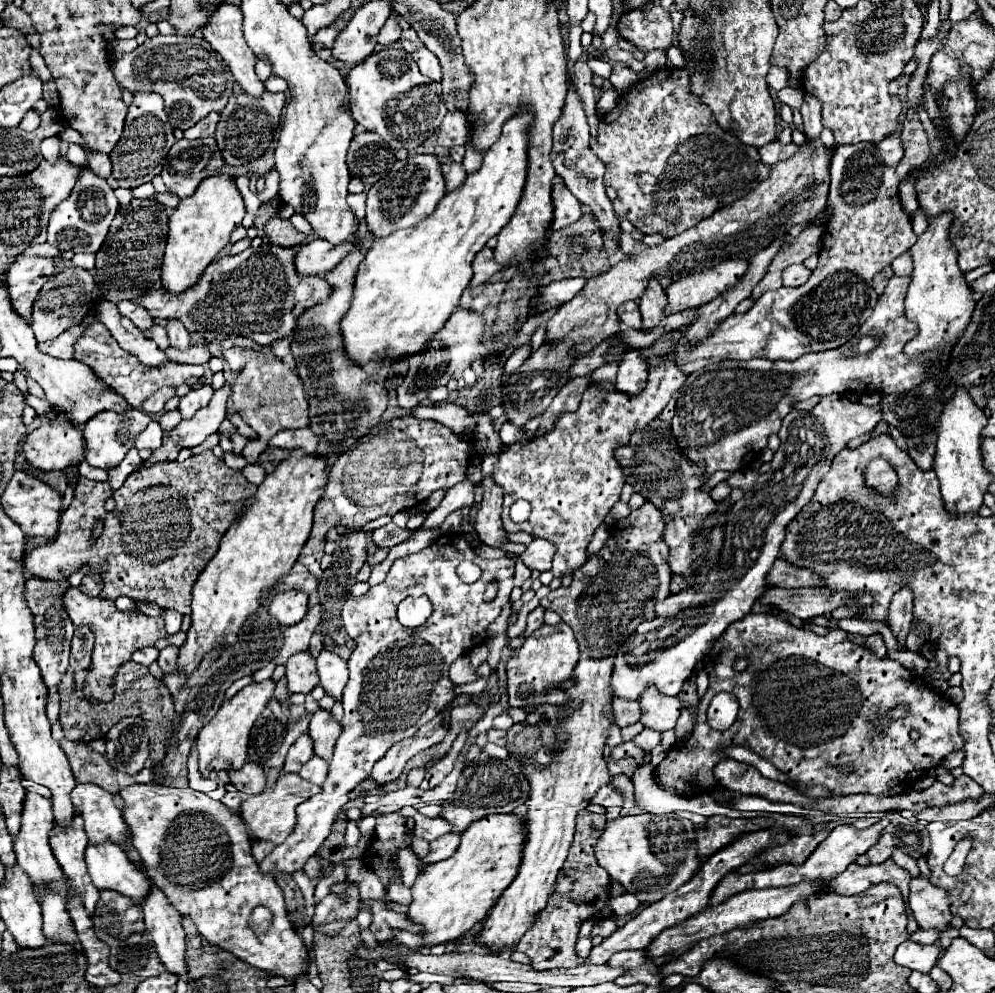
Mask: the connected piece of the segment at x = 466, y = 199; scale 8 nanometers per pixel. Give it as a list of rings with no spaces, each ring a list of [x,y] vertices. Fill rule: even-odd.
[[[519,111],[503,125],[497,143],[483,157],[477,173],[465,185],[439,201],[435,213],[411,229],[395,231],[375,239],[359,263],[353,301],[341,319],[345,355],[367,373],[375,375],[385,361],[391,365],[407,361],[447,323],[459,305],[463,289],[473,277],[471,261],[485,243],[511,219],[527,177],[527,127],[531,111]]]

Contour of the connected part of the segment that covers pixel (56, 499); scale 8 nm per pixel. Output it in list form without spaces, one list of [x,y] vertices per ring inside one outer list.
[[[15,471],[15,475],[11,477],[11,481],[5,487],[1,505],[3,505],[3,511],[23,529],[25,537],[45,537],[45,539],[57,537],[63,495],[55,487],[43,483],[41,479],[25,473],[25,471]]]

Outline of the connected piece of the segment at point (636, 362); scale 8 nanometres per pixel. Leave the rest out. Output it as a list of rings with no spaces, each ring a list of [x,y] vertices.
[[[629,347],[619,365],[615,389],[635,395],[645,387],[645,381],[647,381],[647,361],[641,355],[641,349]]]

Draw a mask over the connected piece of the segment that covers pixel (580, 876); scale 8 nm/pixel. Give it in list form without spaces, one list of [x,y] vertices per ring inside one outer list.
[[[587,809],[577,813],[575,839],[571,843],[569,857],[565,859],[565,865],[557,875],[555,889],[547,899],[547,907],[535,915],[535,921],[531,923],[523,939],[517,943],[517,951],[529,955],[531,967],[537,971],[571,969],[571,967],[585,965],[585,959],[581,959],[575,953],[575,933],[579,933],[579,925],[585,919],[599,913],[609,899],[611,879],[595,859],[595,845],[605,829],[605,823],[607,823],[605,815],[597,815]]]

